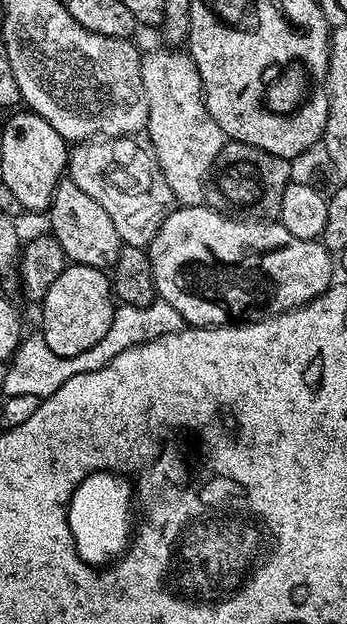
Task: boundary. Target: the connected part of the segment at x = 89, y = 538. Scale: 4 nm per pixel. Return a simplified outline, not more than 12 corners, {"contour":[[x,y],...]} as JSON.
{"contour":[[105,470],[68,507],[73,557],[93,568],[128,549],[135,489]]}

